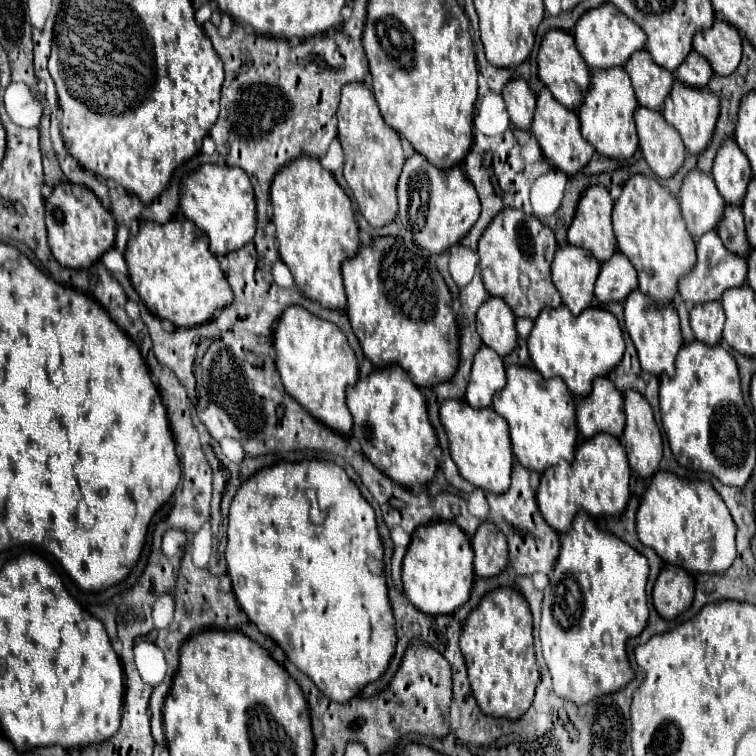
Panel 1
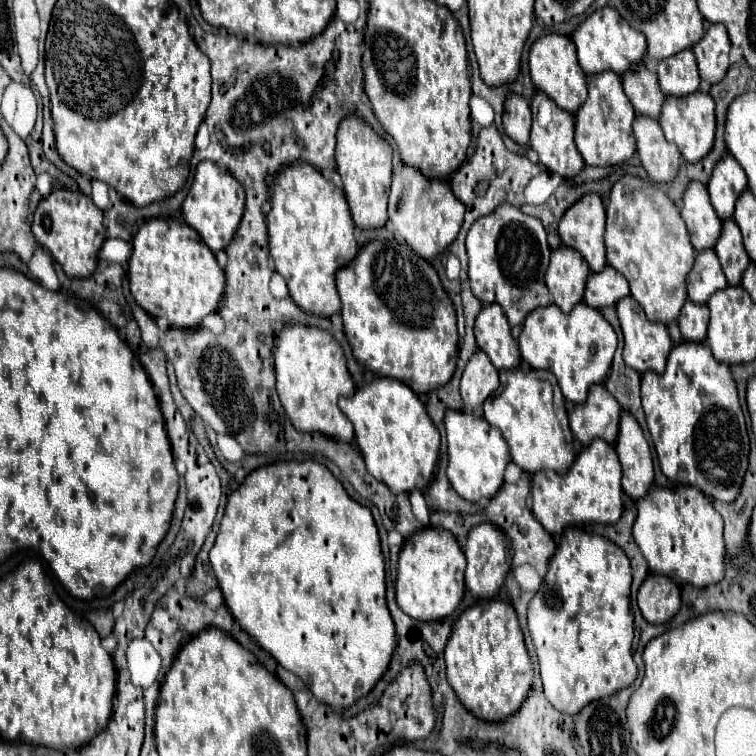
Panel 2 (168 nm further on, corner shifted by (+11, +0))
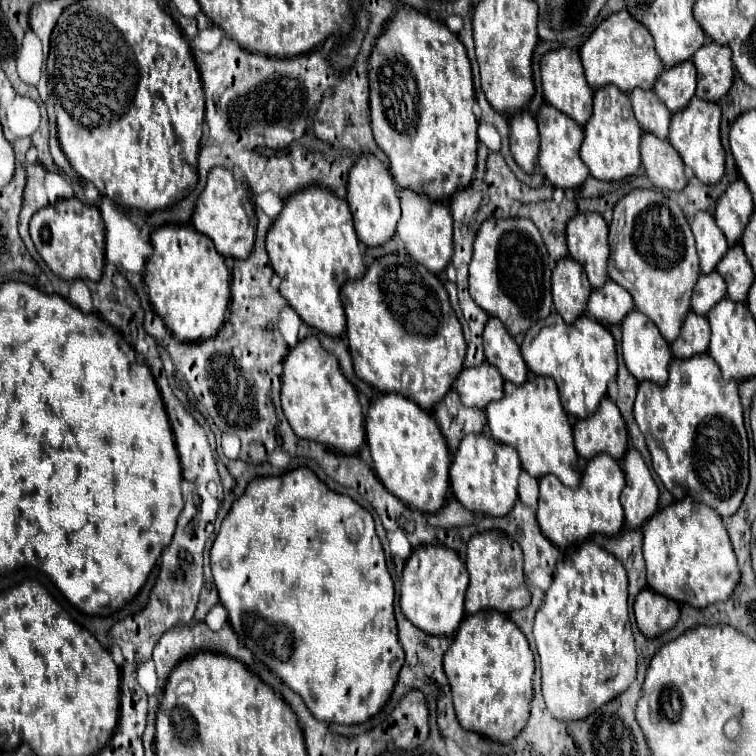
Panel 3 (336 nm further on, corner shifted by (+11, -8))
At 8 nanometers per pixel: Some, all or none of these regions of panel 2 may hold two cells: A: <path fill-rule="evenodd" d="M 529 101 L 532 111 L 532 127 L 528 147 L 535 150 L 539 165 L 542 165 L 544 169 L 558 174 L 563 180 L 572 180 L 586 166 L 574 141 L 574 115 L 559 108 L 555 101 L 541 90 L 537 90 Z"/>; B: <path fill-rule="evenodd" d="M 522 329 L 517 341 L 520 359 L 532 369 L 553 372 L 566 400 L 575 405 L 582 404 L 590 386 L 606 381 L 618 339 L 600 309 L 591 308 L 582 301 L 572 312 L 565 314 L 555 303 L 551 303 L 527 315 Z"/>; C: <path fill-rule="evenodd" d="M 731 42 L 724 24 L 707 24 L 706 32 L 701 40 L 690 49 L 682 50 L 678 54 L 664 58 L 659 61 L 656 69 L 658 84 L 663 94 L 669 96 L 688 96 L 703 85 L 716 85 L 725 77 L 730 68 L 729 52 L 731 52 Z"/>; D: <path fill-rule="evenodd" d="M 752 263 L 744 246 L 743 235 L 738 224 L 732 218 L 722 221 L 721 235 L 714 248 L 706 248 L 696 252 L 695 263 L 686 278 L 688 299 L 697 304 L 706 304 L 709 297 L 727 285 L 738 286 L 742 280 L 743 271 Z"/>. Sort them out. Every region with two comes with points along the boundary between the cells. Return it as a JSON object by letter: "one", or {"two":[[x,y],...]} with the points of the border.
{"A":"one","B":"one","C":{"two":[[689,49],[695,58],[698,74],[703,84]]},"D":{"two":[[714,248],[713,250],[720,262],[722,272],[728,284]]}}

